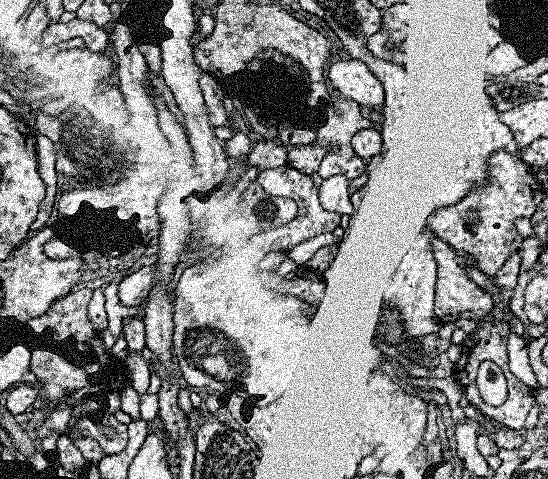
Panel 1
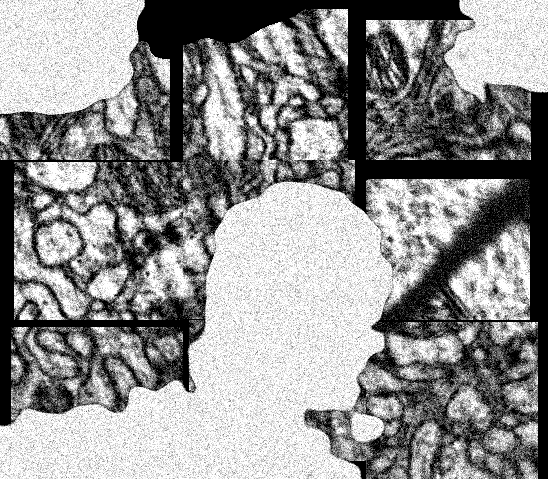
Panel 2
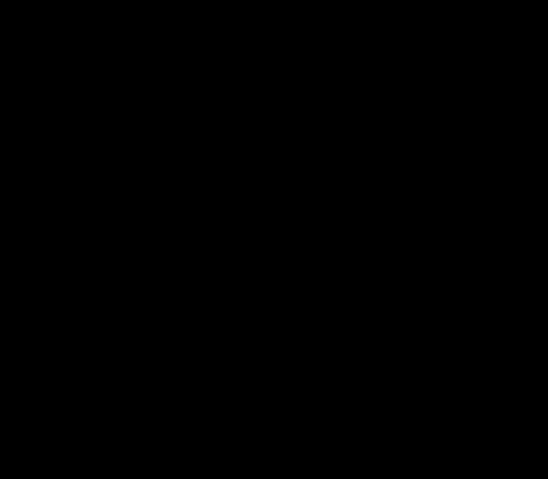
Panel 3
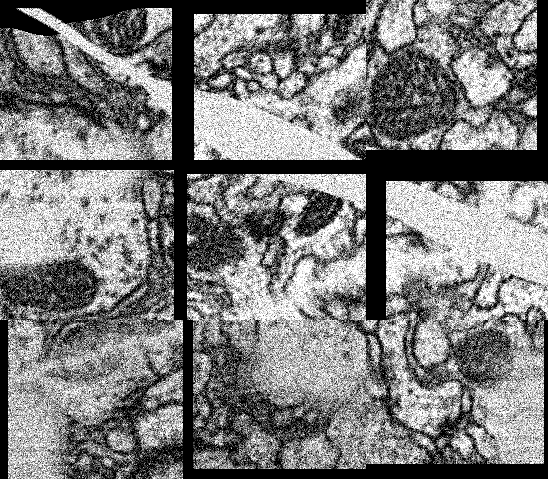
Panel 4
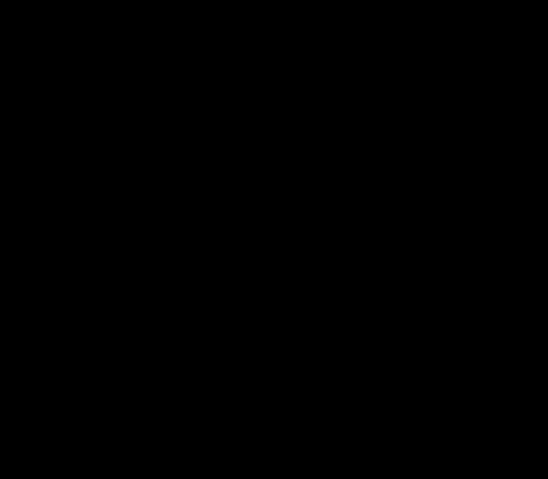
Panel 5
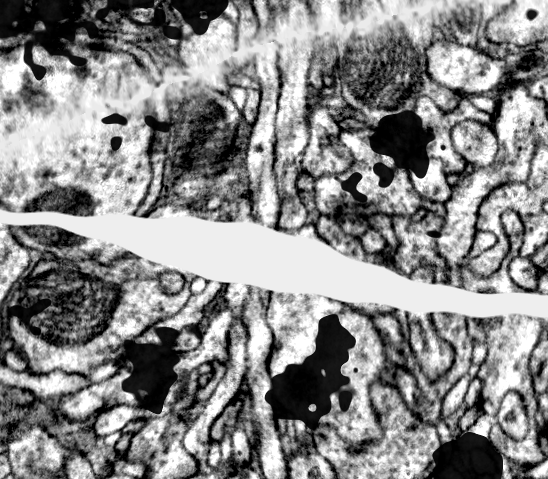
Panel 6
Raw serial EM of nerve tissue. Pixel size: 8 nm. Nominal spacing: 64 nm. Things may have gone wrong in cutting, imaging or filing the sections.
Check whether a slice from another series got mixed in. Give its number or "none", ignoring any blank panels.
none

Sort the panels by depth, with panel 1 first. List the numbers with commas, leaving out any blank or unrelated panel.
1, 6, 2, 4

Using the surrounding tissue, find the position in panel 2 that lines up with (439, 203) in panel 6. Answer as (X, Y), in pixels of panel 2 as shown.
(99, 301)

